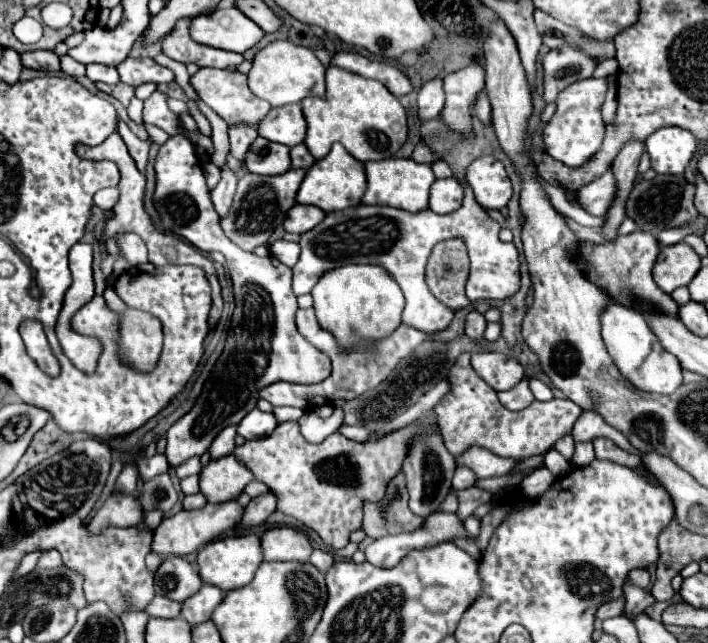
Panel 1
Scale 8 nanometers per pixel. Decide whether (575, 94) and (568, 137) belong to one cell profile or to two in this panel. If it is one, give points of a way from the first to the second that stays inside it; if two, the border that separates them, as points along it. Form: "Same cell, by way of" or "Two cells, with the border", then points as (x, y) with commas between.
Same cell, by way of (561, 114)

